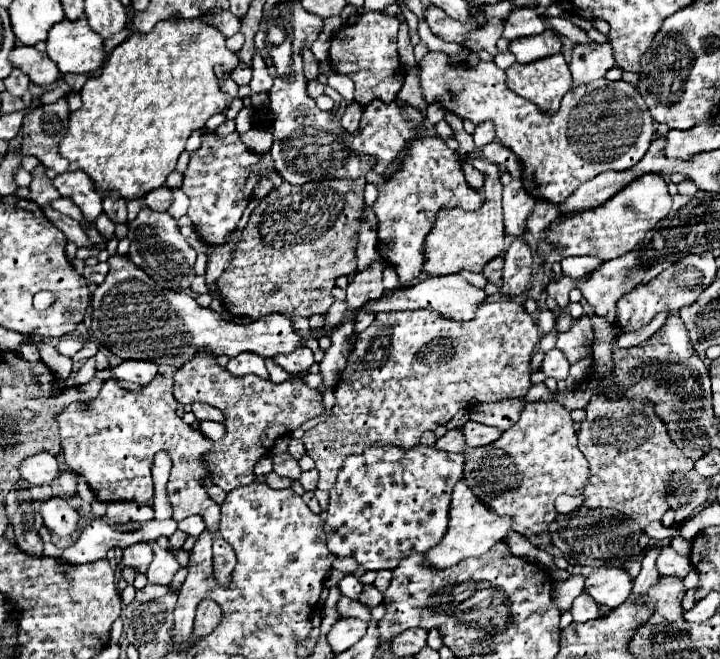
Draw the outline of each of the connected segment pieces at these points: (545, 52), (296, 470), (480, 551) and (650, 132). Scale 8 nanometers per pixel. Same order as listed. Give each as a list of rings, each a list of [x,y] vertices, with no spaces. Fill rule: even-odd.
[[[546,29],[538,37],[522,37],[518,41],[512,41],[508,49],[516,55],[518,63],[530,63],[530,61],[544,59],[544,57],[560,53],[562,41],[560,41],[556,31]]]
[[[280,453],[280,455],[274,455],[272,457],[274,461],[274,471],[282,477],[290,477],[290,479],[298,479],[300,477],[300,467],[298,467],[298,461],[294,457],[290,457],[290,453]]]
[[[458,481],[452,493],[452,503],[450,503],[450,529],[446,531],[446,537],[426,553],[426,563],[430,563],[436,569],[446,569],[456,565],[458,561],[466,557],[480,557],[484,555],[492,545],[502,541],[506,533],[512,527],[510,517],[498,517],[496,511],[492,511],[484,501],[480,501],[474,491],[466,485],[466,481]]]
[[[430,51],[418,63],[418,79],[424,103],[438,103],[444,111],[468,119],[474,125],[482,121],[492,121],[498,141],[504,147],[512,149],[522,161],[524,189],[532,197],[546,199],[550,203],[562,203],[570,193],[574,193],[574,189],[578,189],[584,181],[596,177],[602,171],[624,171],[634,167],[644,157],[654,139],[654,119],[650,117],[642,95],[638,95],[636,89],[626,81],[598,79],[586,85],[576,85],[564,95],[562,105],[556,113],[544,113],[506,87],[506,75],[494,61],[480,61],[478,65],[464,67],[454,65],[446,53]]]

